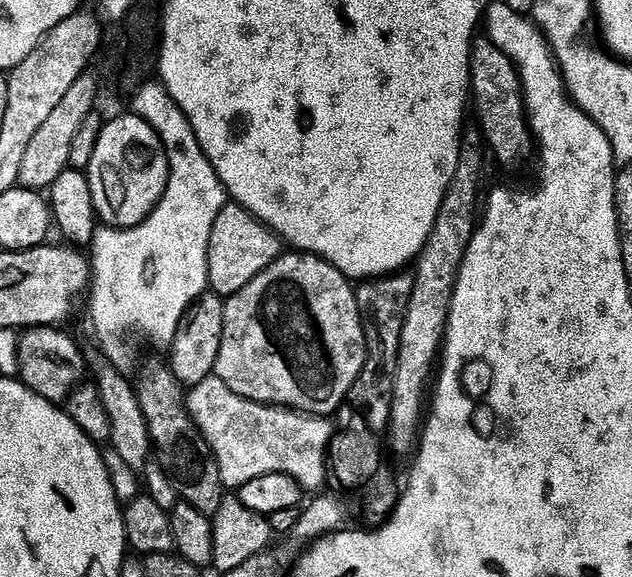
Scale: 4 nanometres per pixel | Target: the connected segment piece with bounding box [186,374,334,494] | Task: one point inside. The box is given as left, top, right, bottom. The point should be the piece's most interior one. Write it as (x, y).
(249, 440)

